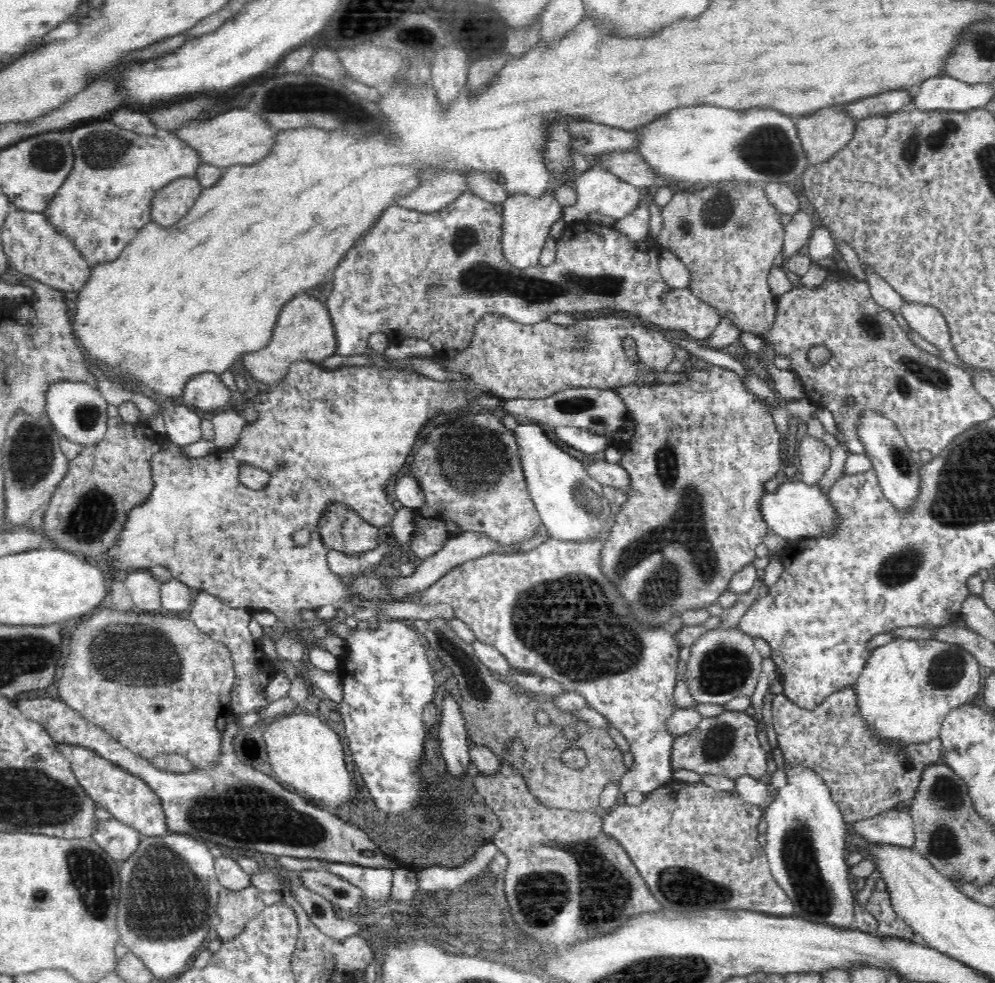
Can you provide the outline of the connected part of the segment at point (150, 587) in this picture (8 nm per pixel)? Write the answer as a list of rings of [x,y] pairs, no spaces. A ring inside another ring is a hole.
[[[142,570],[130,572],[126,575],[124,582],[135,604],[135,609],[144,610],[144,612],[163,610],[160,594],[162,582],[154,578],[151,572]]]

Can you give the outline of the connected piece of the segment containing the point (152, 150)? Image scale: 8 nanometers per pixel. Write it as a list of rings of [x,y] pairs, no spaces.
[[[94,122],[76,128],[72,132],[70,146],[74,150],[74,170],[70,171],[70,176],[41,212],[46,221],[73,244],[73,248],[91,267],[114,262],[138,231],[151,221],[151,198],[159,188],[180,177],[194,177],[196,169],[202,165],[195,150],[174,137],[172,132],[160,136],[139,135],[120,129],[112,122]]]

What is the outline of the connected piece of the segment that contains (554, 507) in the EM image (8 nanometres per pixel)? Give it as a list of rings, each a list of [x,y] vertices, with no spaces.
[[[518,424],[513,432],[527,489],[548,536],[564,541],[585,541],[609,534],[615,515],[602,494],[602,485],[586,472],[584,462],[552,442],[540,424]]]

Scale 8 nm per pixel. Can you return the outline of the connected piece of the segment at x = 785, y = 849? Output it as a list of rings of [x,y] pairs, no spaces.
[[[798,765],[786,766],[788,785],[774,793],[774,800],[766,806],[767,830],[763,846],[770,872],[778,885],[794,902],[794,917],[818,923],[818,925],[833,926],[838,929],[854,930],[855,902],[854,889],[848,883],[849,866],[844,859],[846,846],[846,821],[842,817],[838,806],[832,801],[828,787],[818,778],[814,771]]]

